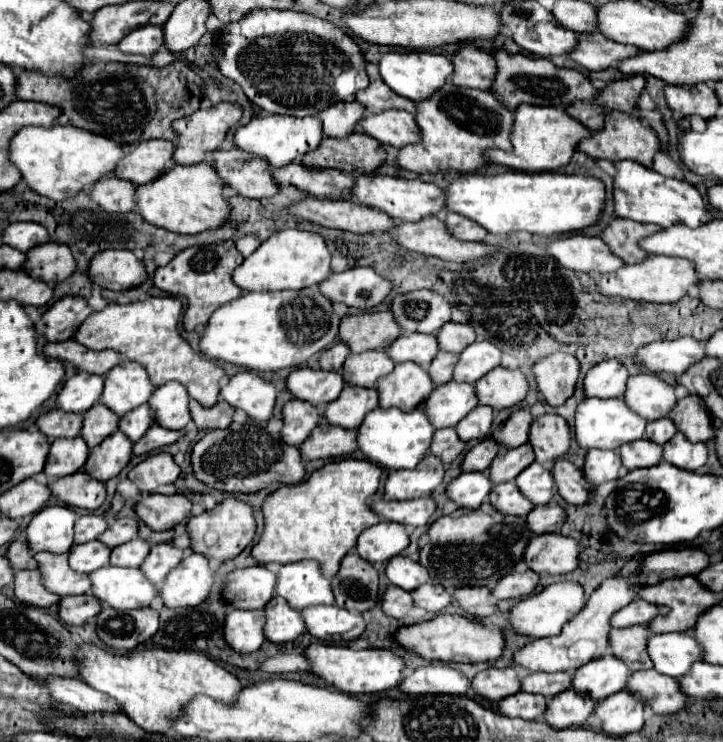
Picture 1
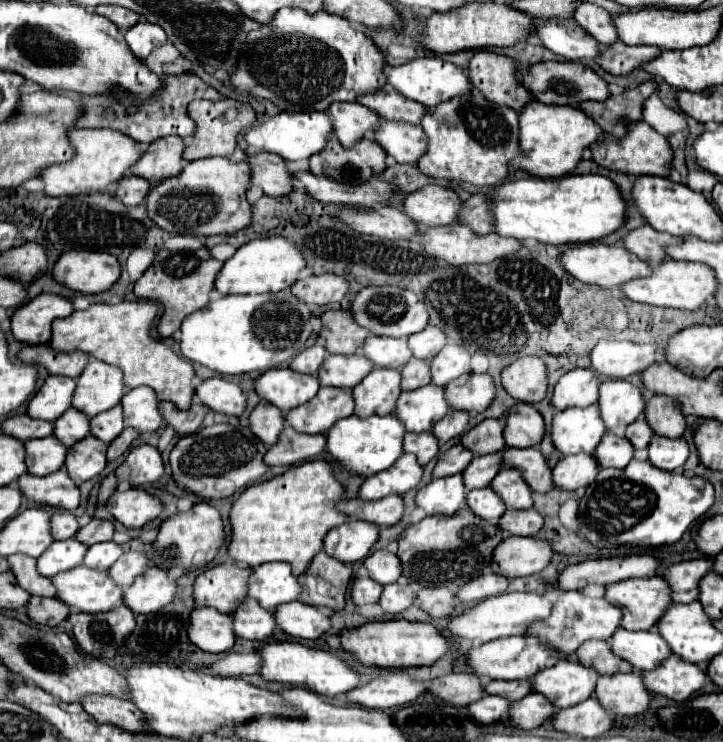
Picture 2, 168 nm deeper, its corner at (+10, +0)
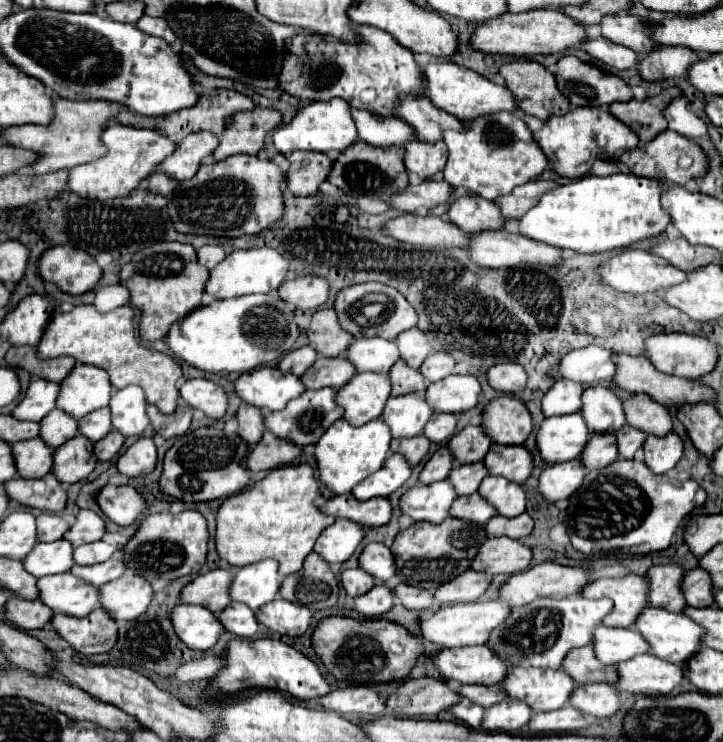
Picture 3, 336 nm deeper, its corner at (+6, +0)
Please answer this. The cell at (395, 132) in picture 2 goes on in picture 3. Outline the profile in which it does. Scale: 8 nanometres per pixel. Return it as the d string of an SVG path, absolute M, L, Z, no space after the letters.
M415 139L405 145L405 167L409 173L419 175L419 179L433 179L437 173L443 171L445 163L447 147L443 141L431 145Z

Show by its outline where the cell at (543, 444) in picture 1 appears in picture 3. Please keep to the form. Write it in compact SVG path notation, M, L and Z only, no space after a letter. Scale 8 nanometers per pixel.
M511 395L491 399L483 407L481 417L485 435L499 445L523 445L533 429L525 403Z

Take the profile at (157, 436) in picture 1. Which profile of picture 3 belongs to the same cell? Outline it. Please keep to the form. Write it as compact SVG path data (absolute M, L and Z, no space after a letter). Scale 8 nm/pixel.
M111 431L109 435L105 435L101 441L97 441L93 445L93 453L99 461L111 461L111 457L115 457L123 445L125 437L117 431Z

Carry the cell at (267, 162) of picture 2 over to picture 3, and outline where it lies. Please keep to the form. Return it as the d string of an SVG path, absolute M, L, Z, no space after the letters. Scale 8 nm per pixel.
M295 151L289 159L291 167L287 171L287 189L301 197L315 195L333 169L333 159L317 151Z

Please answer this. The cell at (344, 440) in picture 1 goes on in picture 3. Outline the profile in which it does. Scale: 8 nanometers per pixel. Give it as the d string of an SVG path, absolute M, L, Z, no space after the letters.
M269 431L261 437L261 441L247 453L247 457L241 461L243 467L249 471L269 471L279 465L287 465L293 459L301 455L301 449L293 447L293 443L285 439L277 439L275 435L269 435Z

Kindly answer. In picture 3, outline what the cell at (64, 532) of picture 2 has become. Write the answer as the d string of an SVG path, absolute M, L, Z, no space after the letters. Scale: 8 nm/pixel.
M39 513L37 515L37 541L57 541L63 539L69 523L63 521L55 513Z

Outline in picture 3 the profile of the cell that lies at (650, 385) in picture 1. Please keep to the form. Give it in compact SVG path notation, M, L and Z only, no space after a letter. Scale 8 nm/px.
M601 385L587 387L583 391L579 415L585 419L585 425L587 425L589 433L615 433L615 431L619 431L625 425L625 413L623 413L621 401L617 399L617 395L615 395L613 389L601 387Z

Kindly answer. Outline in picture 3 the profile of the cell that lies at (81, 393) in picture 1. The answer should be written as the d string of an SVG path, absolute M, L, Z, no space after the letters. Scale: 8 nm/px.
M33 379L29 389L25 391L25 397L17 403L17 407L11 411L11 415L15 419L39 421L55 407L57 393L59 393L57 383L49 383L45 379Z

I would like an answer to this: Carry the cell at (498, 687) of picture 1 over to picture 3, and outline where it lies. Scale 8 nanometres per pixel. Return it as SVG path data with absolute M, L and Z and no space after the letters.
M419 677L401 683L387 699L387 711L397 717L435 717L459 703L459 695L443 679Z

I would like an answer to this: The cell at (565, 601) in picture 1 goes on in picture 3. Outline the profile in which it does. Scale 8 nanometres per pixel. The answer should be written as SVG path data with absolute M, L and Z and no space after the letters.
M475 601L475 603L457 603L457 605L445 605L439 611L435 611L431 617L421 621L421 637L429 643L441 645L441 647L467 647L467 645L483 645L485 639L489 639L489 631L497 627L497 623L505 621L505 615L509 615L509 607L501 601Z

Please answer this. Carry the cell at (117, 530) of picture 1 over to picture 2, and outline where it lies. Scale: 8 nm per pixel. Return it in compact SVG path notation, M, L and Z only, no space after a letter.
M91 519L85 527L81 527L81 531L77 533L77 541L89 545L101 543L101 541L111 541L115 533L115 525L111 521L103 521L103 519Z

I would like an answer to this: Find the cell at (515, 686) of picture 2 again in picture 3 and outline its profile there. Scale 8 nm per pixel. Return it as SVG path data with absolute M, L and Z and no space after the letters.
M461 685L461 687L455 687L455 691L461 697L465 697L465 699L469 699L469 701L481 705L481 707L491 707L493 703L499 703L499 701L507 699L501 685L491 685L491 687L485 687L485 685Z

